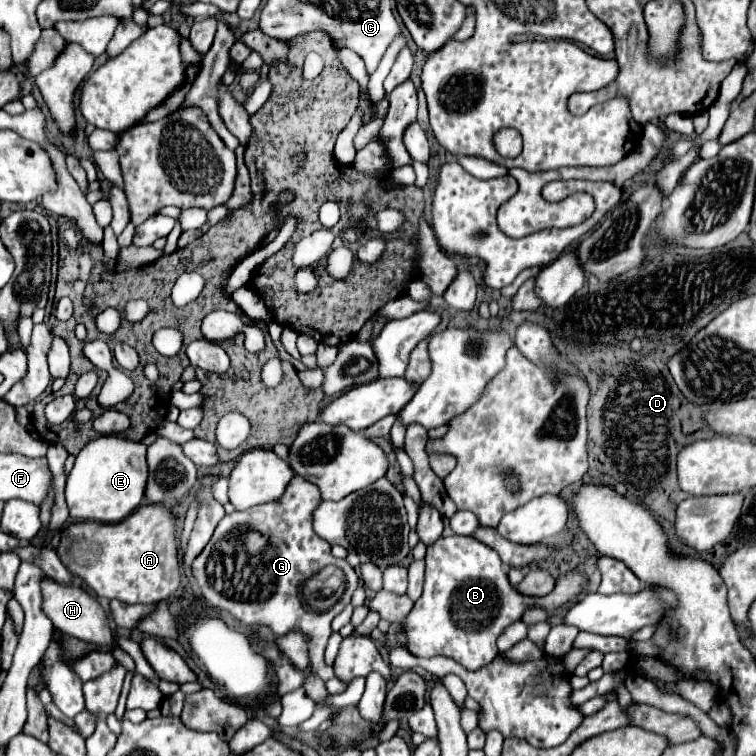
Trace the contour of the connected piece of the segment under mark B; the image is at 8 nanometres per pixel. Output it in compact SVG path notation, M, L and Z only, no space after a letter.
M457 511L451 517L451 529L459 535L443 537L427 547L423 595L401 623L405 627L407 649L415 657L429 659L435 655L445 655L471 671L493 661L497 655L497 637L507 625L521 619L529 603L553 609L567 603L585 585L585 577L573 571L559 577L555 589L547 597L529 599L517 593L517 589L509 585L497 551L473 537L461 537L471 535L477 525L479 521L471 511Z

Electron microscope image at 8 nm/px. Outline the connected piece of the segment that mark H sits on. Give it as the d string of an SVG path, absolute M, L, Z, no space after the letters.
M45 577L41 581L41 595L43 595L43 611L53 621L55 629L59 629L71 637L95 643L97 647L105 647L105 649L113 647L113 633L111 633L105 609L85 589L81 589L79 585L61 585L61 583Z

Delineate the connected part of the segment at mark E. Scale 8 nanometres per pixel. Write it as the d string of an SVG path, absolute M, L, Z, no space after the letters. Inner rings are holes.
M115 433L89 441L77 455L75 467L67 475L65 499L71 519L117 523L133 513L145 501L145 483L149 477L145 453L145 443L131 441Z

